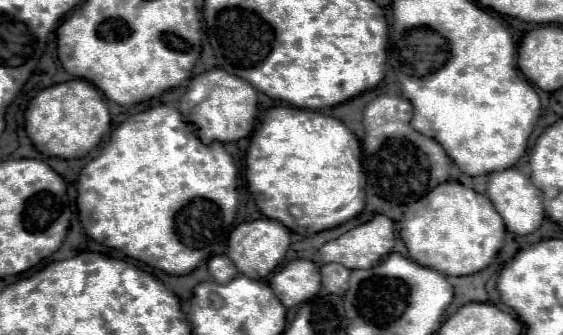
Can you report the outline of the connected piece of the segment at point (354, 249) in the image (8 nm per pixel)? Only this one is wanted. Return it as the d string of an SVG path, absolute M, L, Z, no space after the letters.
M379 214L373 220L345 232L337 240L327 242L321 250L321 262L337 262L349 270L371 268L379 258L391 252L395 242L393 222Z

